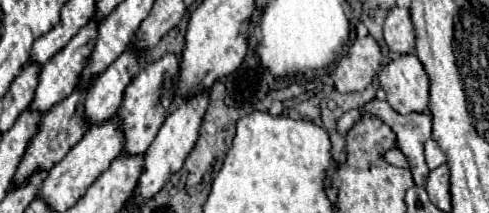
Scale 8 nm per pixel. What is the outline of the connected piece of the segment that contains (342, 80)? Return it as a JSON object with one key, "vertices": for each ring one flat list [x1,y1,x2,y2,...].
{"vertices":[[367,35,363,39,355,39,349,51,339,59,335,69,331,71,331,79,335,81,335,89,339,93,363,91,371,85,375,73,381,67,381,49,377,41]]}

